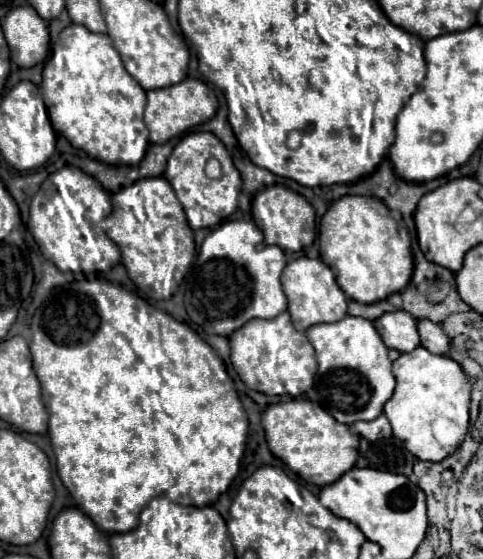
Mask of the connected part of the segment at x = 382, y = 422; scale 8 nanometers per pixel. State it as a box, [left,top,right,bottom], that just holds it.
[350,415,392,441]

